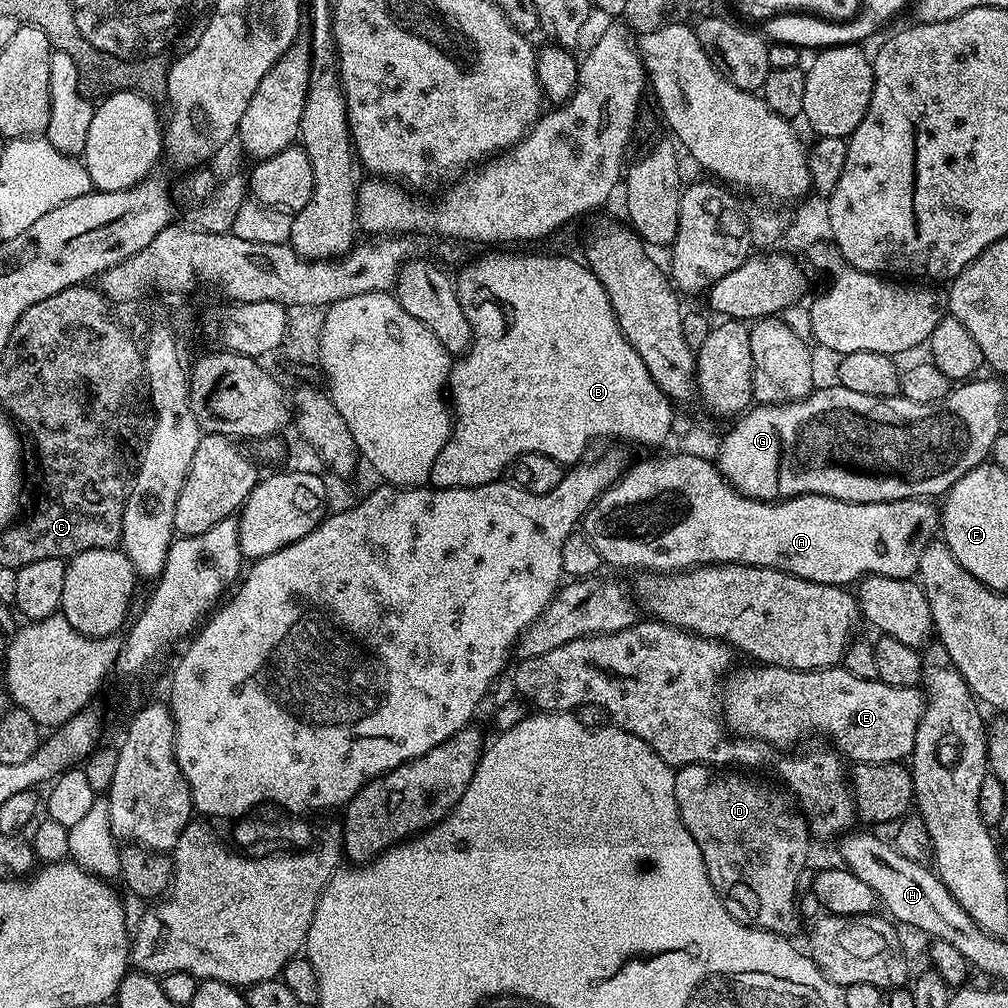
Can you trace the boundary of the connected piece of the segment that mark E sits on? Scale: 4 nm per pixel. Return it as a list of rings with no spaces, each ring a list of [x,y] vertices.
[[[756,666],[754,670],[746,672],[733,671],[727,677],[726,683],[722,688],[722,719],[729,731],[740,738],[747,738],[750,740],[758,740],[765,746],[773,744],[776,748],[784,748],[780,750],[788,750],[791,744],[796,744],[799,740],[807,738],[811,732],[817,732],[820,736],[829,736],[835,747],[838,749],[841,757],[847,758],[849,761],[856,764],[890,764],[893,762],[904,762],[911,757],[916,742],[916,735],[920,726],[920,719],[924,713],[924,706],[926,703],[926,696],[919,687],[915,688],[899,688],[898,686],[886,686],[880,679],[867,680],[860,678],[857,674],[852,674],[850,670],[843,666],[834,668],[819,668],[818,670],[810,670],[809,672],[796,672],[793,668],[774,668],[771,666]]]

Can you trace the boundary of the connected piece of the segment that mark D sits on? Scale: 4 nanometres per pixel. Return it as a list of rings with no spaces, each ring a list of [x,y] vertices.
[[[691,764],[679,769],[676,772],[674,798],[678,802],[680,817],[686,830],[690,830],[690,838],[698,842],[698,850],[702,850],[702,858],[710,874],[710,882],[729,914],[751,928],[775,932],[785,938],[795,937],[795,932],[802,927],[798,889],[801,887],[800,875],[808,864],[808,821],[783,791],[775,792],[736,772],[739,771],[721,770],[706,764]]]

